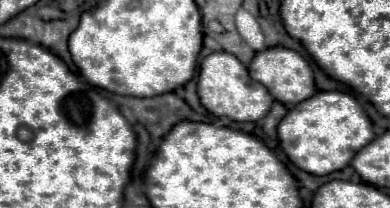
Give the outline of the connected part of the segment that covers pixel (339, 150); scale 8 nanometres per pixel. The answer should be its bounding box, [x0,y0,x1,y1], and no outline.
[278,92,372,176]

